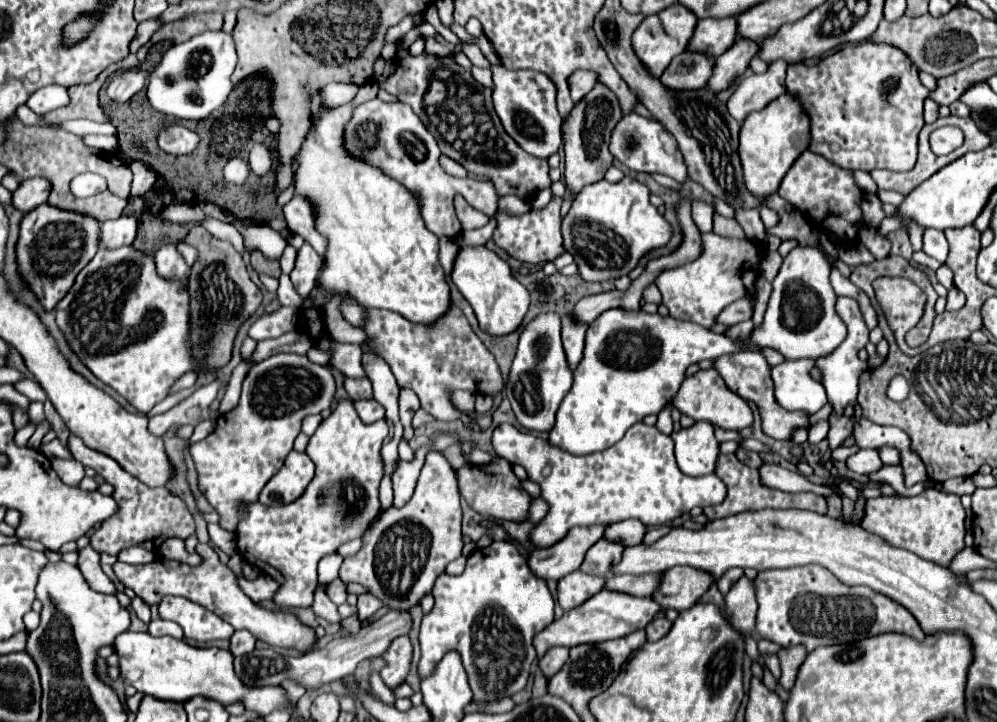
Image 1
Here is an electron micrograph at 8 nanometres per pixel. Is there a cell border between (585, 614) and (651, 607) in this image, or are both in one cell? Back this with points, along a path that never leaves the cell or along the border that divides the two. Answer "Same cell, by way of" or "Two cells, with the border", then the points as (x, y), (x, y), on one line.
Same cell, by way of (598, 604), (637, 610)

